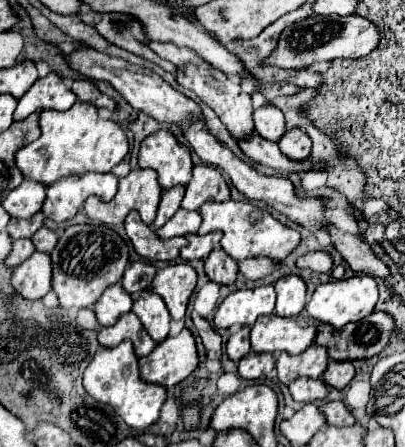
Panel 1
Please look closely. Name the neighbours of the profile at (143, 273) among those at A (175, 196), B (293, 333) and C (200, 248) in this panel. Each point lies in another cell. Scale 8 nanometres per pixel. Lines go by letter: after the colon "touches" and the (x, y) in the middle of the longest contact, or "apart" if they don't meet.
A: apart
B: apart
C: apart

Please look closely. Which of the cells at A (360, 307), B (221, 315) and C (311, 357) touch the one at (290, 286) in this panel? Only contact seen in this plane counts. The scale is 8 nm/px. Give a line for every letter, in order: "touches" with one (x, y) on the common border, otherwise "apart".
A: touches (305, 304)
B: touches (275, 297)
C: apart

